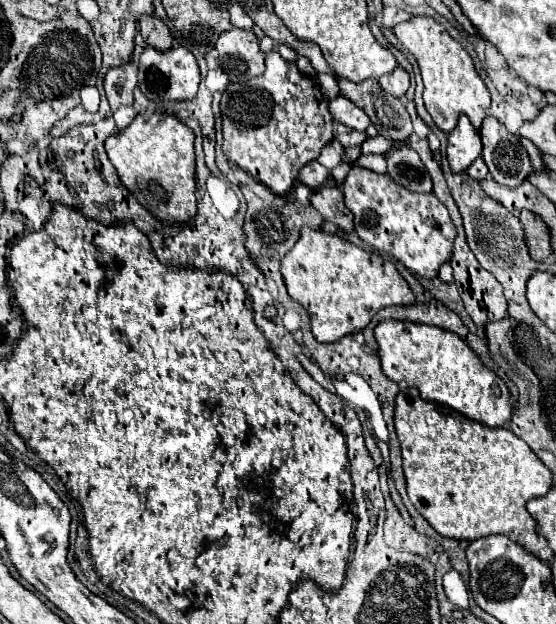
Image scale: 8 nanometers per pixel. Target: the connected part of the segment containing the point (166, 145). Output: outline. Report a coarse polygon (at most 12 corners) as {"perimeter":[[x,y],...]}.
{"perimeter":[[146,111],[108,137],[122,185],[164,223],[196,215],[194,133]]}

